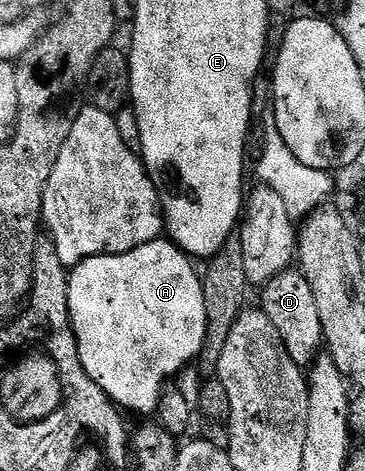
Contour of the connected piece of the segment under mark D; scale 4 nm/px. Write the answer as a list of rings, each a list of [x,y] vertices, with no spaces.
[[[289,267],[285,272],[279,273],[271,282],[267,282],[261,289],[260,311],[275,322],[275,330],[279,330],[279,338],[283,338],[283,346],[287,354],[296,364],[309,366],[313,363],[315,357],[322,351],[325,335],[323,334],[323,322],[319,322],[319,309],[315,302],[315,293],[311,291],[311,282],[296,267]]]

